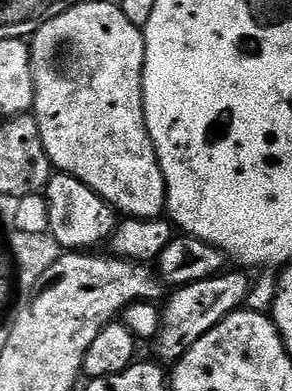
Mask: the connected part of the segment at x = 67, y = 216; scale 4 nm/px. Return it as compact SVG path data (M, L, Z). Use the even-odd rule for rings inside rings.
M51 173L50 182L45 188L48 204L49 237L54 237L66 252L90 252L107 241L114 233L116 211L100 195L92 192L88 184L76 180L71 174Z

